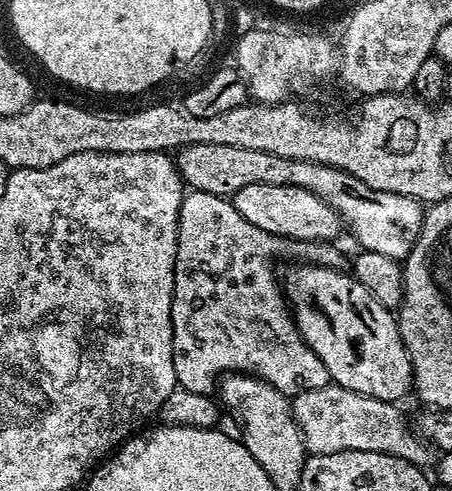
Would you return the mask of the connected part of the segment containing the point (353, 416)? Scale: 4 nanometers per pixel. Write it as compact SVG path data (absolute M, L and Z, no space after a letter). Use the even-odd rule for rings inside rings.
M329 384L295 395L291 399L291 406L293 420L300 430L308 454L329 454L347 450L382 452L398 456L421 468L433 465L433 447L418 436L410 422L404 419L403 412L399 410L401 407L395 402L383 402L374 396Z

